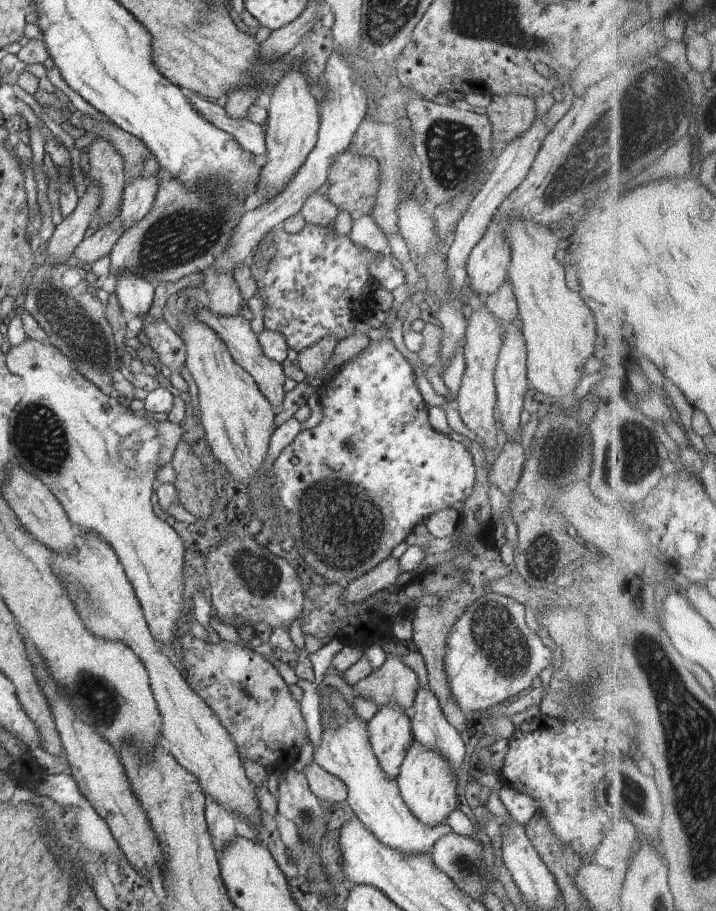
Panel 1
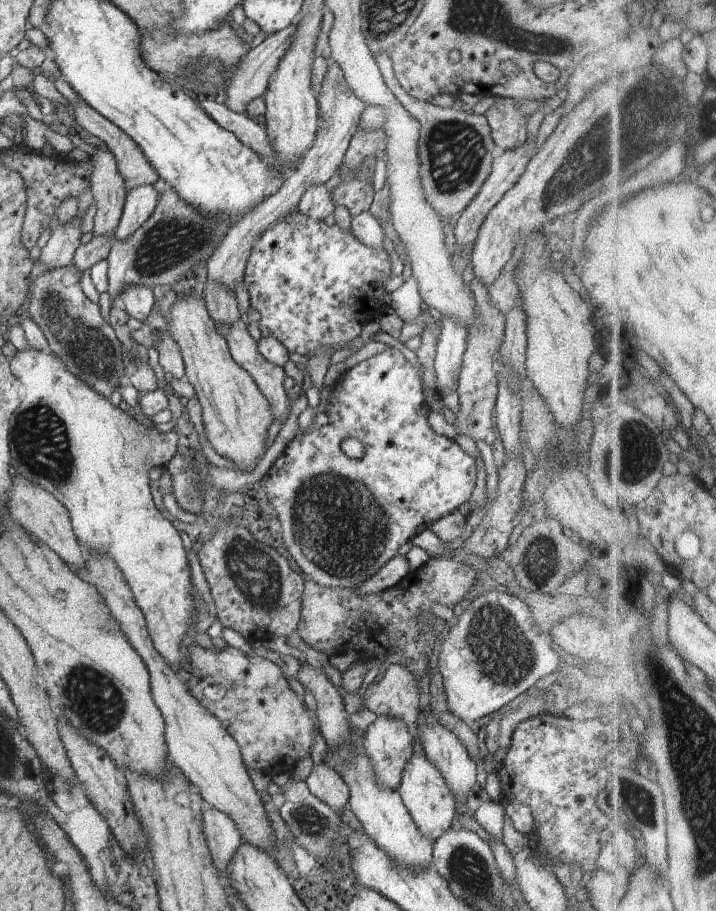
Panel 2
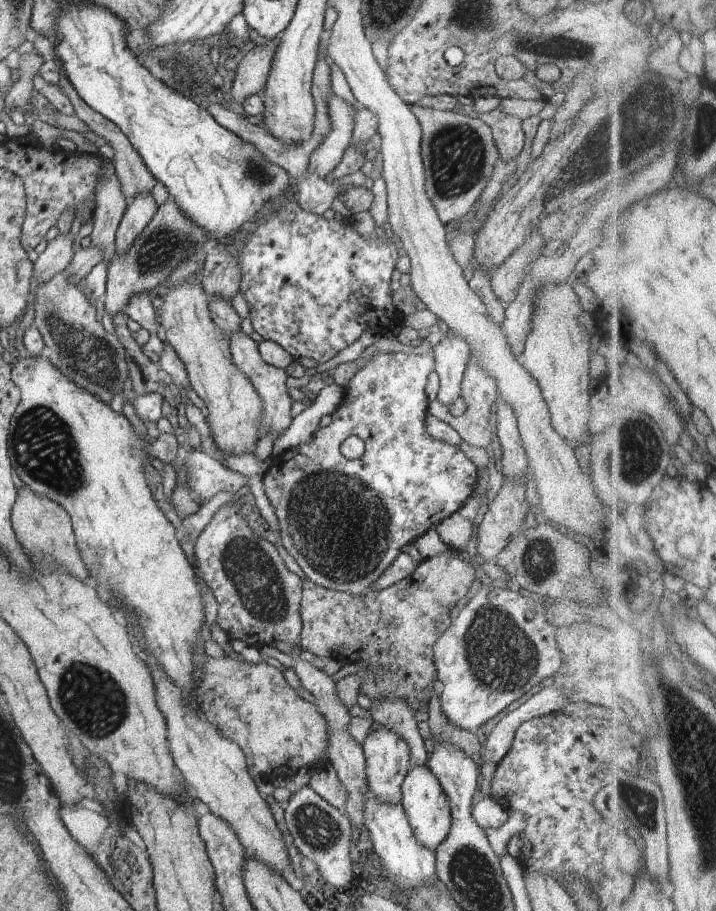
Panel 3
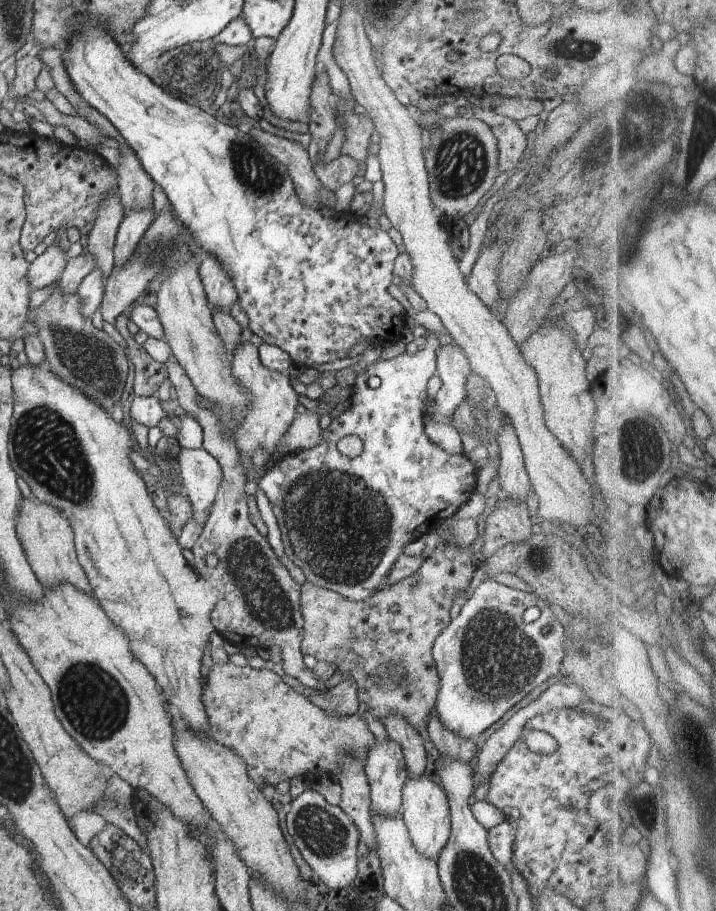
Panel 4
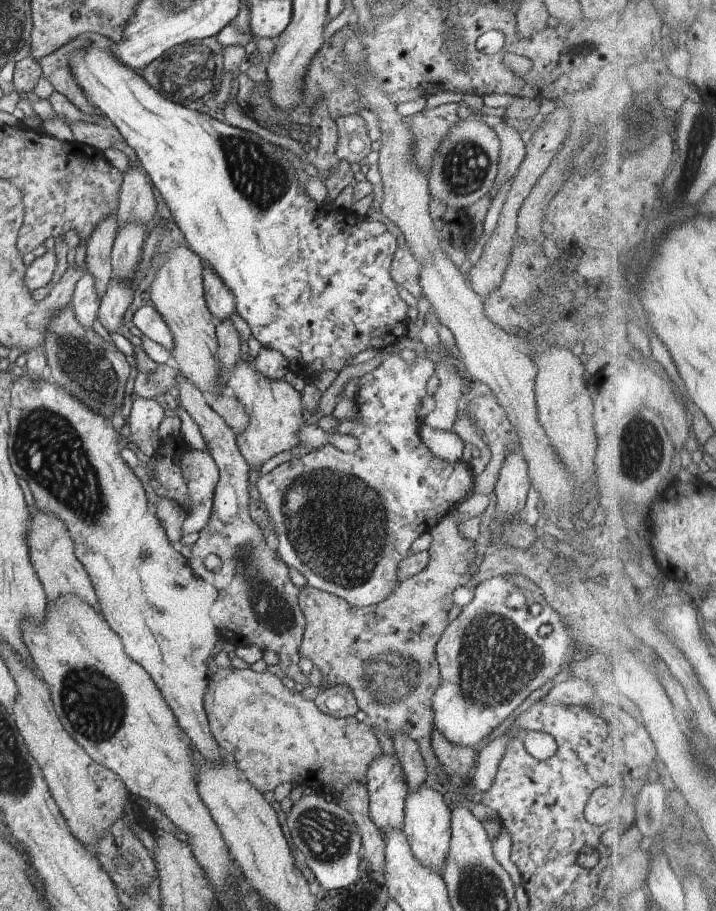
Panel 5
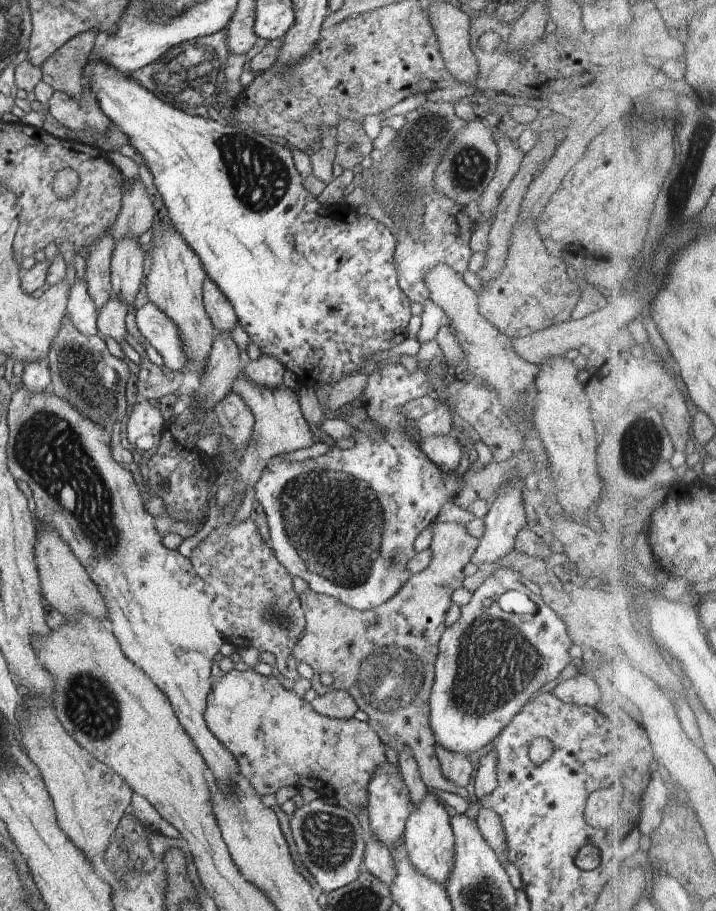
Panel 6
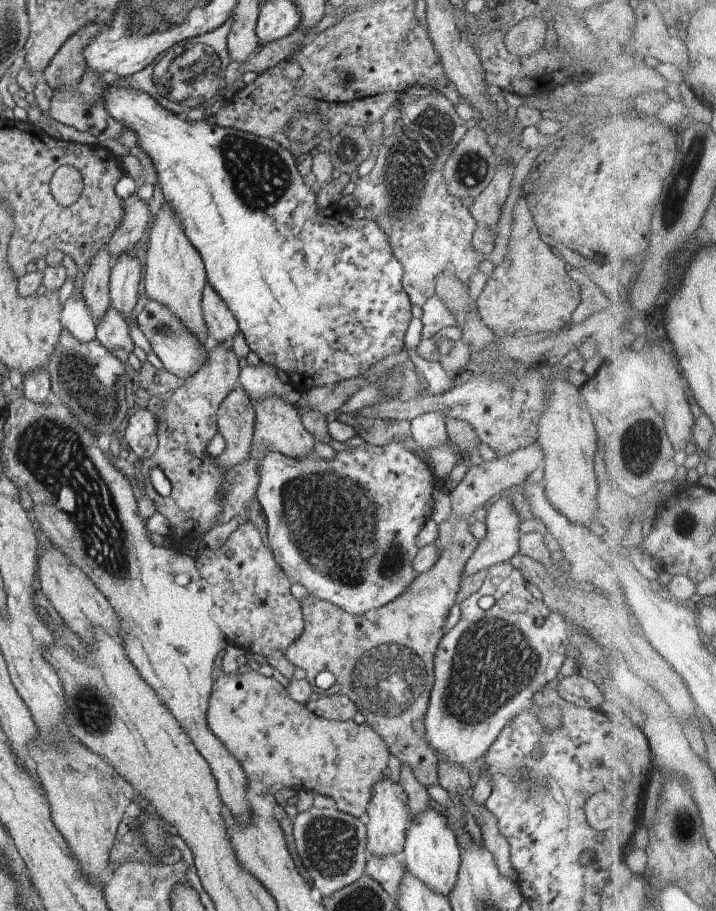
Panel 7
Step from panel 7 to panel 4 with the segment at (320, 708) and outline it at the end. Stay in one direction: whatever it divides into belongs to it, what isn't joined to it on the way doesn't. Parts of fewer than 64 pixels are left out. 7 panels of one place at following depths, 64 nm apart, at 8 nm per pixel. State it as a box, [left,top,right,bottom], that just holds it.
[306,679,359,716]

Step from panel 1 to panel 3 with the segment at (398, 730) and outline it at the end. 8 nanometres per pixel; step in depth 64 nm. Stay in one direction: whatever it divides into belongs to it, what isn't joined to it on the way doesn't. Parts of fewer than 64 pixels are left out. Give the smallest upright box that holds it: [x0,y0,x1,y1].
[362,723,412,803]

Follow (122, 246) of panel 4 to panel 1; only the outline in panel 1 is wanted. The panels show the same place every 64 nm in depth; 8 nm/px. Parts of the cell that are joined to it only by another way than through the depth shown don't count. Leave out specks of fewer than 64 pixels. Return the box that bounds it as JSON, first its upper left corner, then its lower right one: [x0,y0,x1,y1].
[119,176,159,230]

